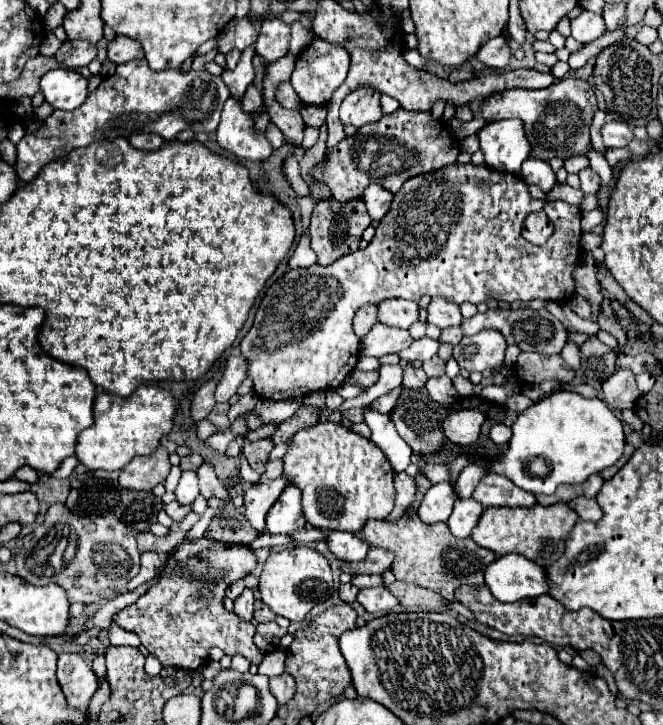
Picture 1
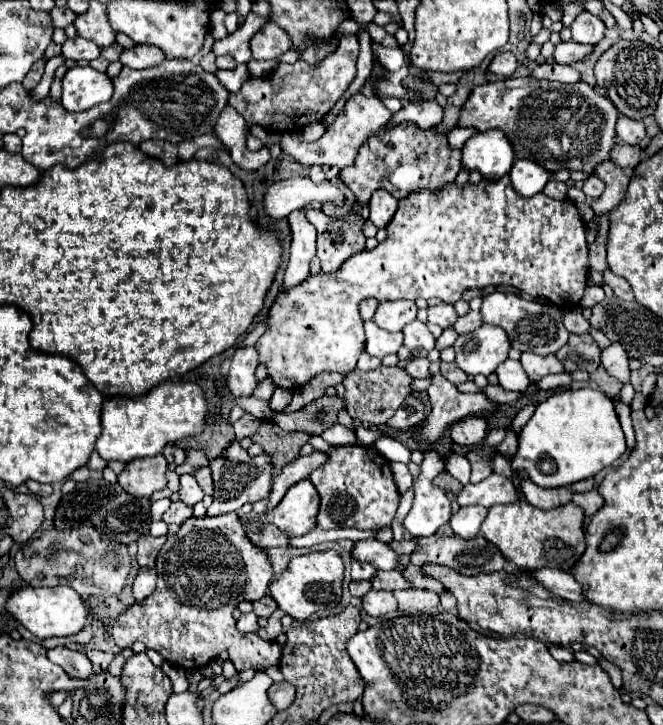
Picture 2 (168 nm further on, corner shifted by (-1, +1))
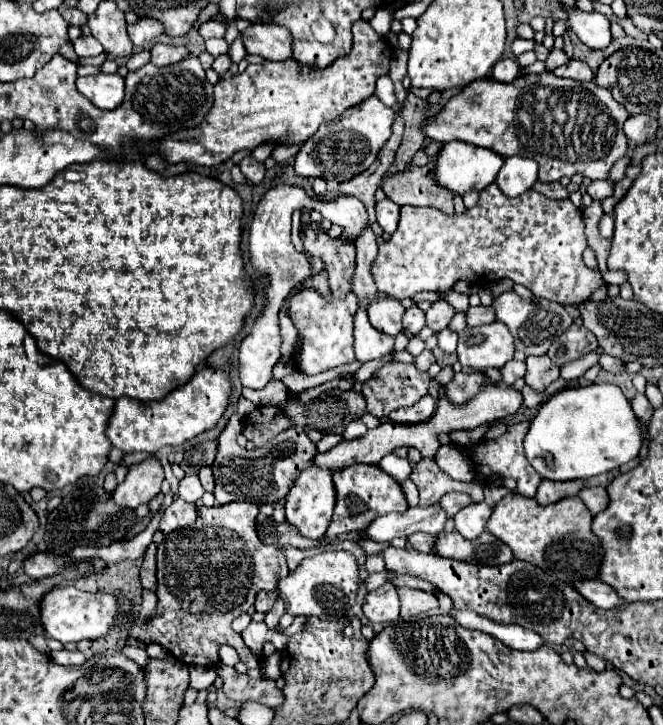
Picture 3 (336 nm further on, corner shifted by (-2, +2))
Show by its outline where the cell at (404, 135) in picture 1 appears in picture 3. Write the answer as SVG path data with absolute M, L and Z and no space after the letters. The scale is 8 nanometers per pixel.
M434 159L424 167L410 165L404 171L382 177L380 189L398 205L436 207L448 215L454 213L454 195L434 183Z

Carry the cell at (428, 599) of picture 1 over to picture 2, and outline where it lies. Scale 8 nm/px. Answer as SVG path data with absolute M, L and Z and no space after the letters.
M397 590L393 592L397 602L399 602L399 610L401 614L409 616L409 614L429 614L435 612L439 608L439 596L431 590Z

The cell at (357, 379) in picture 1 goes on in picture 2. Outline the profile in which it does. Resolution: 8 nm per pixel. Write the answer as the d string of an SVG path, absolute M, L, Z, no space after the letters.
M381 366L377 370L371 372L363 372L363 370L353 370L351 374L347 374L345 378L345 402L347 402L347 412L351 418L367 422L367 424L385 424L393 412L413 394L411 390L411 382L413 378L403 370L403 368L389 368L389 366Z

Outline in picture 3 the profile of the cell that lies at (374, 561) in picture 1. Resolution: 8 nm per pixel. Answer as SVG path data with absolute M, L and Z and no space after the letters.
M414 533L408 537L408 545L416 551L422 551L422 553L430 553L434 547L434 541L436 541L436 537L426 535L426 533Z

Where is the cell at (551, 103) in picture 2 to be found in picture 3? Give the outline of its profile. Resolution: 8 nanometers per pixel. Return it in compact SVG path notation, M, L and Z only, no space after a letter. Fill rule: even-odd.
M540 73L522 75L512 83L498 83L488 77L470 83L470 87L464 87L446 103L436 115L436 121L434 117L426 121L424 133L438 143L464 141L492 149L502 157L532 157L540 161L538 173L544 183L572 177L576 173L590 179L608 179L612 165L626 155L628 139L624 139L622 131L626 119L628 113L624 113L624 107L614 101L610 91L598 87L594 81L578 83L560 79L552 73ZM544 141L558 143L558 151L562 151L560 155L570 155L574 147L576 157L566 157L566 163L552 157L538 157L544 155Z

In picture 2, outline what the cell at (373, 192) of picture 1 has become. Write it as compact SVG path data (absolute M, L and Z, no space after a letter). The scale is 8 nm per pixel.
M385 190L373 192L373 196L369 200L369 220L377 228L387 228L395 210L397 210L397 198L389 196L389 192L385 192Z

